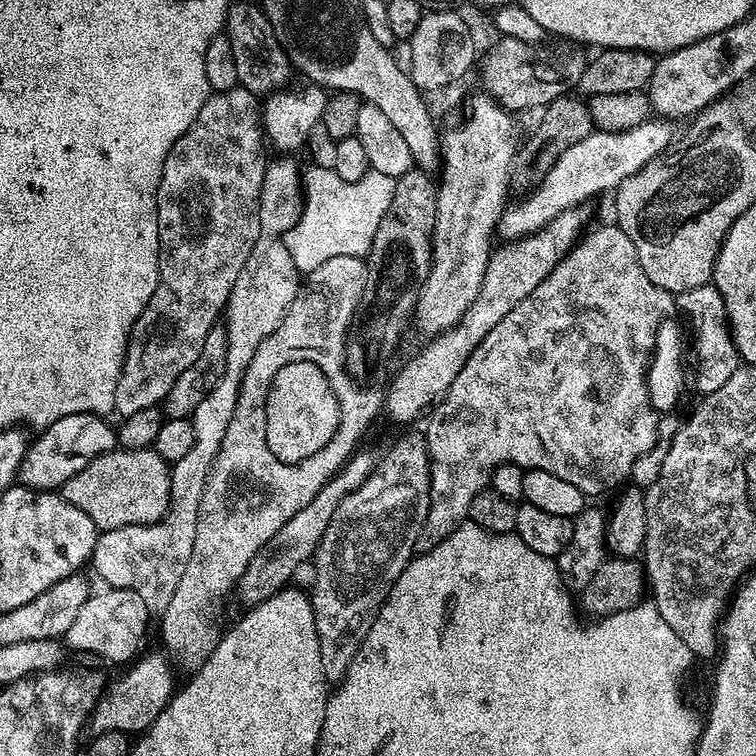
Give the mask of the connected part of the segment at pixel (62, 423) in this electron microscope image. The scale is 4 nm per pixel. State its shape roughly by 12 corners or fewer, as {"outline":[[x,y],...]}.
{"outline":[[92,412],[58,418],[31,443],[19,483],[63,489],[113,451],[118,432]]}

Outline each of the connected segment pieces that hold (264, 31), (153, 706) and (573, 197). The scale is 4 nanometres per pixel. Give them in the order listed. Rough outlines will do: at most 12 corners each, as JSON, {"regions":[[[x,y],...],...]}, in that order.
{"regions":[[[235,3],[226,35],[239,87],[264,98],[291,64],[261,7]],[[141,655],[107,685],[93,733],[139,734],[174,695],[173,661]],[[673,121],[593,130],[500,216],[501,241],[611,193],[673,147]]]}

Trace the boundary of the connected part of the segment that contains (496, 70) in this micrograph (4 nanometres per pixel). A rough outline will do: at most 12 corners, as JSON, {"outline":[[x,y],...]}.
{"outline":[[500,36],[478,64],[503,108],[543,109],[582,78],[579,47]]}

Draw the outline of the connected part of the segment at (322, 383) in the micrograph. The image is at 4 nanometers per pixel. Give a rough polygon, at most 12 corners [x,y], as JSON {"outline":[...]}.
{"outline":[[312,362],[275,374],[267,445],[297,464],[340,421],[336,390]]}

